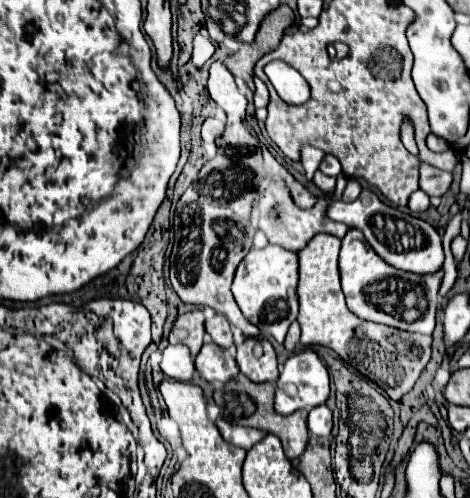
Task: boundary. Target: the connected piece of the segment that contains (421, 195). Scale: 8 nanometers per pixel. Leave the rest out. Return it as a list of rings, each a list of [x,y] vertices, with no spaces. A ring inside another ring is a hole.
[[[415,190],[411,196],[409,196],[409,210],[415,212],[415,214],[421,214],[429,208],[429,196],[423,192],[423,190]]]

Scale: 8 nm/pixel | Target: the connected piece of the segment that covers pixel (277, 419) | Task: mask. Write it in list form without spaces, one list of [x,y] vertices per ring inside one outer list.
[[[237,374],[233,380],[229,380],[221,390],[215,392],[215,402],[223,410],[223,418],[227,418],[233,424],[239,426],[251,426],[259,428],[263,432],[275,434],[285,450],[285,456],[289,460],[299,458],[305,450],[305,444],[309,440],[309,428],[307,428],[307,410],[297,410],[289,416],[281,416],[273,410],[273,384],[253,384],[245,374]]]

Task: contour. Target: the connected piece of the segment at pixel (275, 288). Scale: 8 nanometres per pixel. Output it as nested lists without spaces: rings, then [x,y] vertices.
[[[273,244],[251,250],[235,272],[233,296],[251,324],[277,342],[285,342],[287,330],[297,318],[297,254]]]

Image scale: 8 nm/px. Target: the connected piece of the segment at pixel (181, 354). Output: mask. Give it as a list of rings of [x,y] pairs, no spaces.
[[[169,344],[163,350],[163,360],[161,360],[161,370],[165,376],[181,382],[189,382],[195,374],[195,364],[191,358],[191,352],[185,344]]]

